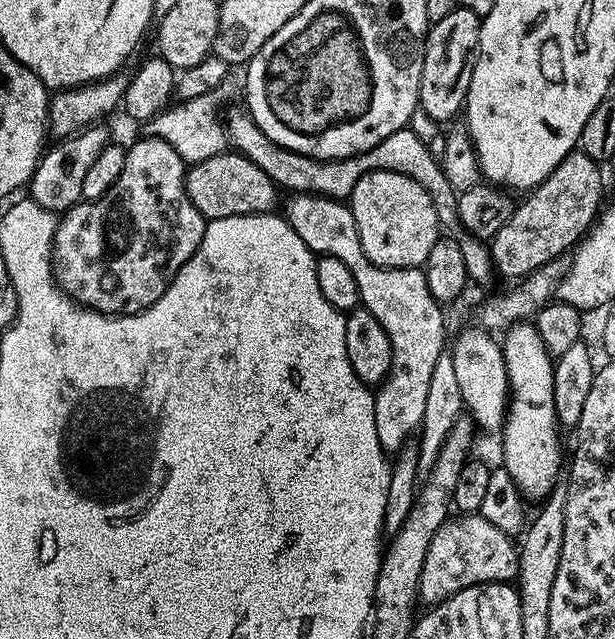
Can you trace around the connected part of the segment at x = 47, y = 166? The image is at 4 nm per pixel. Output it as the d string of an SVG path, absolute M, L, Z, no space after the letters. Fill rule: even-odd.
M97 122L88 128L74 132L56 141L57 145L46 147L41 161L37 163L35 174L29 179L27 192L39 206L58 214L64 214L82 201L83 181L89 167L99 158L99 154L111 143L111 136L104 128L104 123Z

